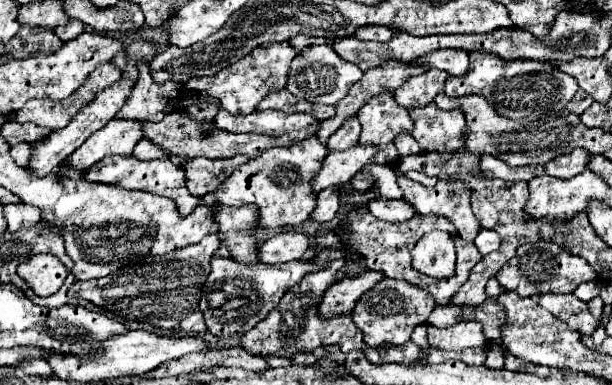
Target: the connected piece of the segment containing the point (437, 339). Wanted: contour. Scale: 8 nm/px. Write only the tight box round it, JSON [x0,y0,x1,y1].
[427,321,485,349]

